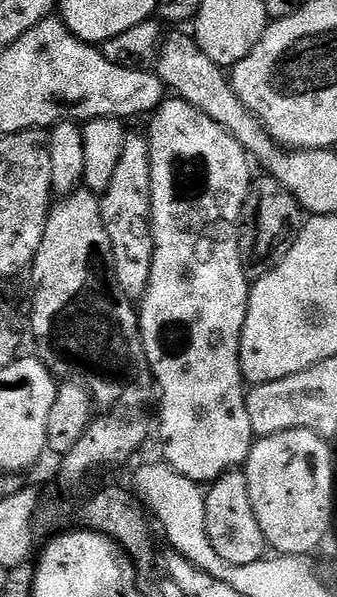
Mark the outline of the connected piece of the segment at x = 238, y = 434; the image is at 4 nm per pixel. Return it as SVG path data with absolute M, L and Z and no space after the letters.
M177 98L163 99L162 105L149 117L150 132L150 169L152 170L152 198L150 199L150 224L154 227L154 257L152 258L152 274L148 278L146 293L140 297L138 308L138 325L142 331L142 341L150 368L154 372L157 391L162 392L162 413L158 416L158 428L156 424L156 436L162 439L162 452L165 463L175 468L184 478L192 482L209 486L218 480L226 472L241 469L246 463L250 448L256 439L252 430L252 422L248 418L248 406L246 405L247 385L244 383L242 367L240 366L240 338L244 330L244 322L250 305L251 281L247 280L242 263L240 262L240 246L238 245L238 219L242 217L242 207L246 201L246 195L250 193L252 173L251 161L246 151L232 138L232 134L225 128L212 122L200 110L196 110L188 102Z

